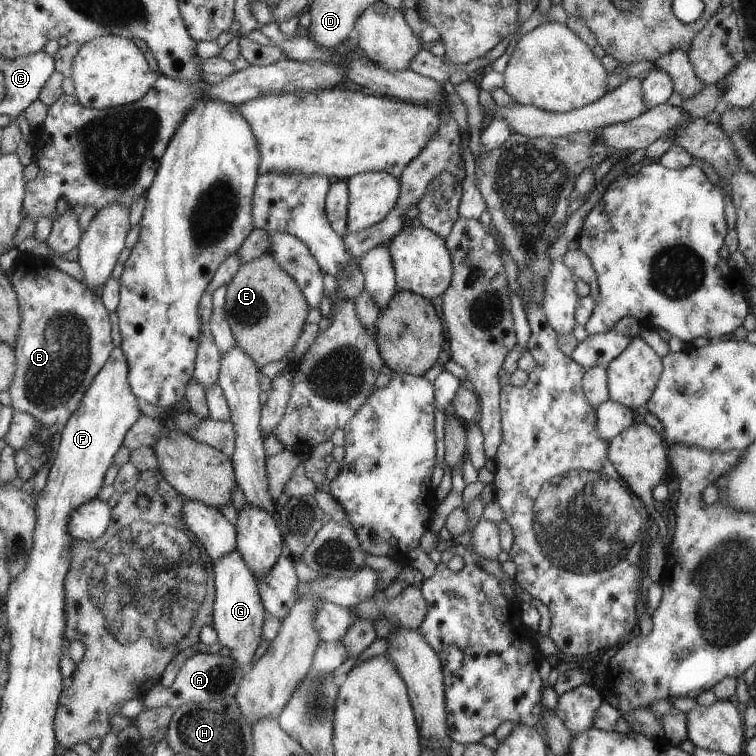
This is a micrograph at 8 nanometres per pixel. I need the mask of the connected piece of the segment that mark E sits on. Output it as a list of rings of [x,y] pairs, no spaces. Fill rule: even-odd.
[[[267,252],[250,260],[248,263],[239,265],[235,274],[226,284],[224,309],[226,312],[225,321],[229,325],[236,344],[249,355],[249,358],[254,361],[258,369],[268,362],[279,360],[293,345],[295,346],[301,329],[307,323],[307,314],[309,312],[309,306],[303,291],[284,270],[281,270],[281,267]]]

